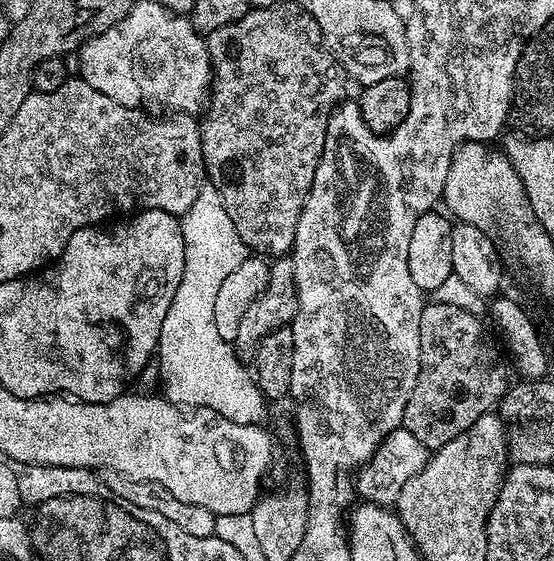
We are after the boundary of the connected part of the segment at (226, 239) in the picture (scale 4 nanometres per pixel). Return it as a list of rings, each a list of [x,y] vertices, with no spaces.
[[[211,186],[200,189],[194,206],[190,206],[190,210],[184,213],[180,225],[182,238],[186,242],[186,258],[182,282],[178,282],[178,290],[174,290],[174,302],[170,302],[170,310],[166,310],[166,319],[162,322],[158,349],[162,395],[171,404],[179,404],[188,410],[209,408],[222,414],[222,418],[230,418],[230,422],[263,425],[269,405],[260,393],[256,377],[246,367],[245,361],[236,357],[235,347],[223,340],[214,327],[214,297],[218,295],[218,289],[227,276],[238,270],[242,262],[246,262],[250,249],[244,245],[242,238],[238,238],[238,230],[234,230],[234,222],[230,222],[230,214],[226,214],[226,206],[222,206],[218,190]]]

